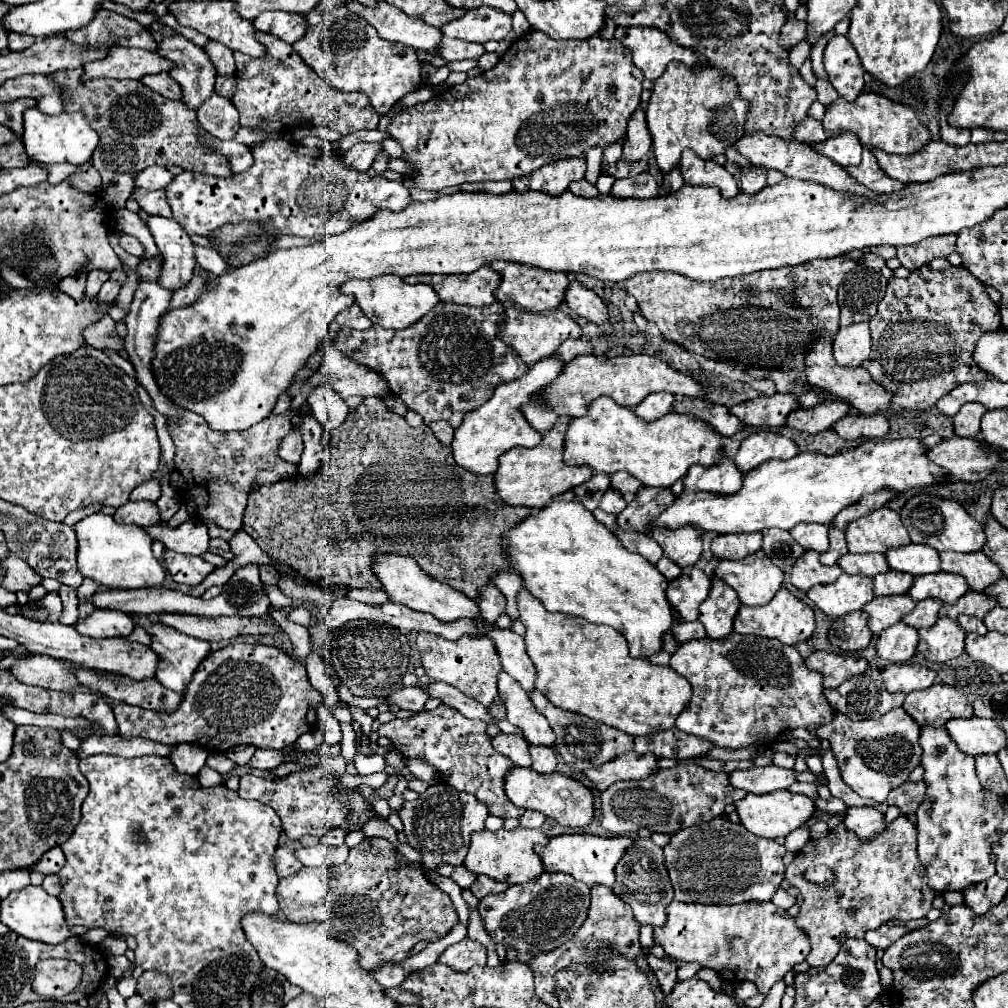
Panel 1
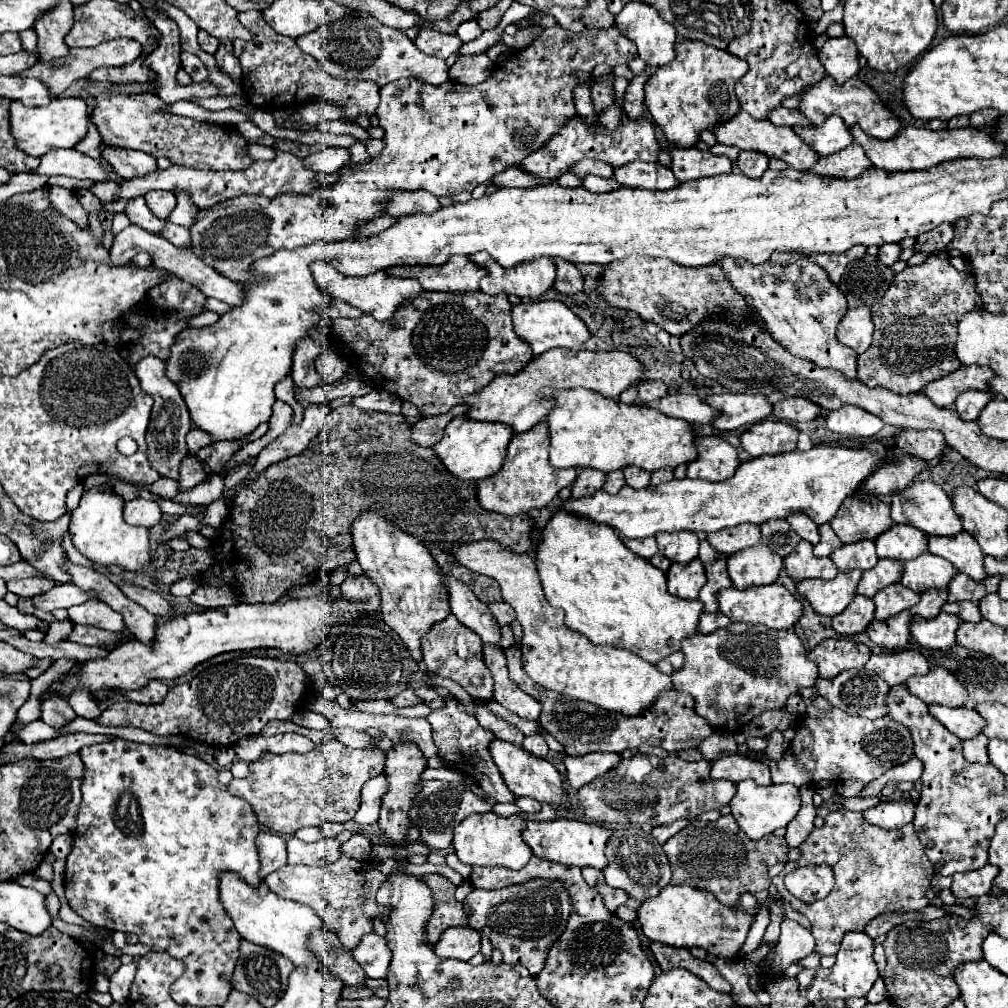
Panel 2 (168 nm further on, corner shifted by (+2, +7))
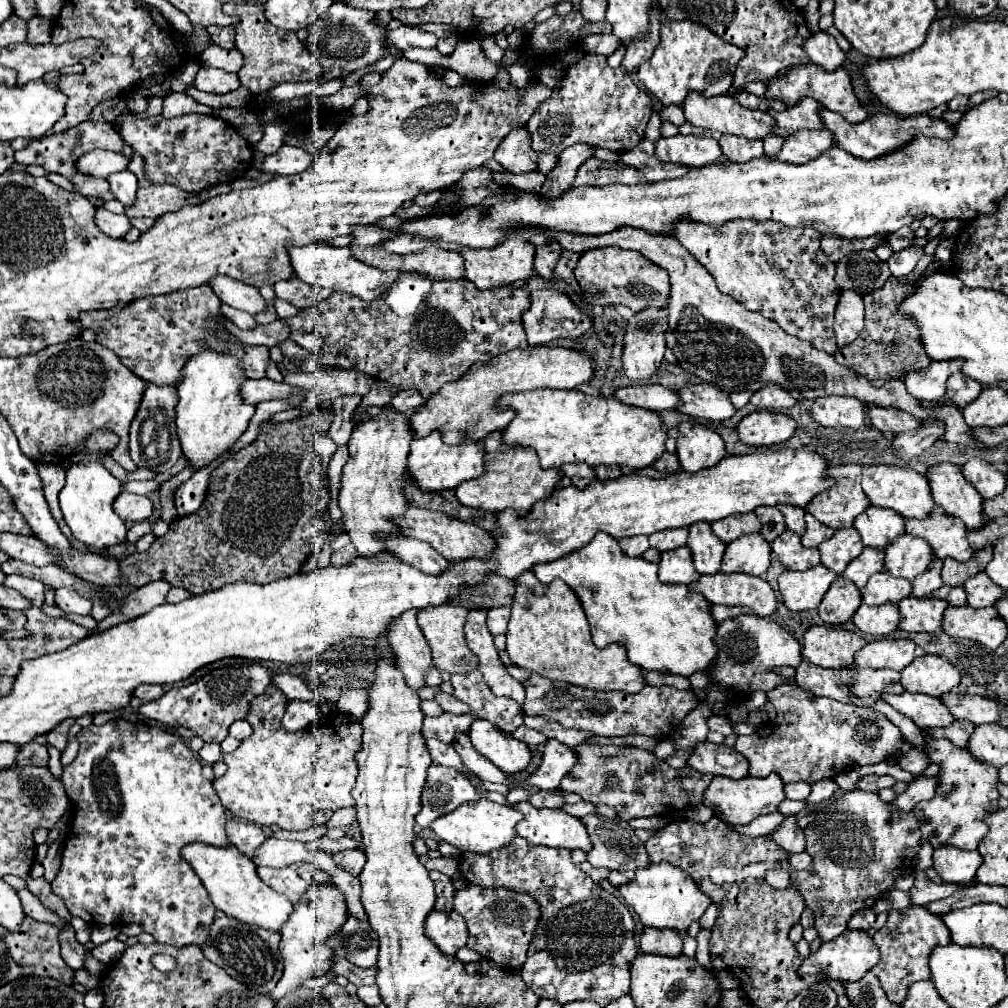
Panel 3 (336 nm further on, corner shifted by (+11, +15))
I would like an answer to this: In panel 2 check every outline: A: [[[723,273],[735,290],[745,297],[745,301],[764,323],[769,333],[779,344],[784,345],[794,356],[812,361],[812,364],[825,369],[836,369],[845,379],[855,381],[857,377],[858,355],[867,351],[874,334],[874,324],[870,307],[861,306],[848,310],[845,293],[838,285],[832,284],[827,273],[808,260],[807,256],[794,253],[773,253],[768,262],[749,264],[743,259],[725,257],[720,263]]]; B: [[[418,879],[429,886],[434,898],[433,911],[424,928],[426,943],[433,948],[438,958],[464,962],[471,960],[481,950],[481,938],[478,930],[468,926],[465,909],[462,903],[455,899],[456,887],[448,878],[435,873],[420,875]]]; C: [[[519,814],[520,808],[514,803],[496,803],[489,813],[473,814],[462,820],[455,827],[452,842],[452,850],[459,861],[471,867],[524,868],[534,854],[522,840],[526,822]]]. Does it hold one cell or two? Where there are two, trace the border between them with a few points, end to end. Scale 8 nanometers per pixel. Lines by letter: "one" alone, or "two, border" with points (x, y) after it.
A: two, border (848, 310), (836, 326), (835, 334), (839, 341), (845, 346), (852, 348), (858, 354)
B: two, border (467, 925), (448, 927), (432, 947)
C: two, border (492, 811), (503, 816), (509, 814), (518, 815)

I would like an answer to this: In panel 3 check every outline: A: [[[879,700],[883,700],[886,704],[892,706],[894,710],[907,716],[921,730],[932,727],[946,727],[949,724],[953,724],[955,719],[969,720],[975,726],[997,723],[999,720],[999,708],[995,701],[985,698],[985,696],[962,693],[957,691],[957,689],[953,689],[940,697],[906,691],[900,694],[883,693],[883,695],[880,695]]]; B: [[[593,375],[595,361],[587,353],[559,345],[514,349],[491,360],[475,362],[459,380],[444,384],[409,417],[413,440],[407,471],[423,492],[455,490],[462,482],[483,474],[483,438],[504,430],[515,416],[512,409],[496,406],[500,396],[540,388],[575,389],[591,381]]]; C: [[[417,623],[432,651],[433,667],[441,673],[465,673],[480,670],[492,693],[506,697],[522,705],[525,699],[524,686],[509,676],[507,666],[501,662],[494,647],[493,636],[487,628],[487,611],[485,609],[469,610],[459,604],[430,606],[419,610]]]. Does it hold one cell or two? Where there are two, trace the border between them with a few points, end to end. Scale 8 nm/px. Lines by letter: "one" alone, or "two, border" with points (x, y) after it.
A: two, border (939, 697), (946, 708), (954, 719)
B: two, border (413, 439), (436, 430), (447, 445), (460, 443), (465, 438), (481, 442)
C: two, border (468, 611), (463, 623), (463, 633), (467, 647), (478, 660), (478, 668)

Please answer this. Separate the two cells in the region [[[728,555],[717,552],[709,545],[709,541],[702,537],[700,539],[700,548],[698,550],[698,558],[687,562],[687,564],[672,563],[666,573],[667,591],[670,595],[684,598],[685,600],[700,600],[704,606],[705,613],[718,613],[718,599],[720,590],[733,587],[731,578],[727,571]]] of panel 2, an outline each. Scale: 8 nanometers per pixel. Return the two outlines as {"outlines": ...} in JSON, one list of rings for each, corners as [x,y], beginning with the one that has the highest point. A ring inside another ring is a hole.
{"outlines":[[[[702,537],[700,539],[700,548],[698,550],[698,560],[701,560],[705,567],[706,583],[699,591],[698,599],[704,606],[705,613],[718,613],[718,599],[720,590],[733,587],[731,578],[727,571],[728,555],[717,552],[709,545],[709,541]]],[[[698,558],[687,564],[672,563],[666,573],[667,591],[685,600],[697,600],[705,583],[705,567]]]]}

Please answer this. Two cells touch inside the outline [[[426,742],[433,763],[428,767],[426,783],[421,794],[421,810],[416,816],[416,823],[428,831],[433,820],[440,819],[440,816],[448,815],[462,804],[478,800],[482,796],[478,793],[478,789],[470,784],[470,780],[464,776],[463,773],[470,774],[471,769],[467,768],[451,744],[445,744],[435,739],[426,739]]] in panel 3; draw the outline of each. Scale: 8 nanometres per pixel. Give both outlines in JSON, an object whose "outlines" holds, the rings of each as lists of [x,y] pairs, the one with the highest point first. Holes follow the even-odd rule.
{"outlines":[[[[426,739],[426,742],[433,764],[450,766],[466,774],[471,773],[471,769],[467,768],[467,765],[465,765],[465,762],[460,758],[460,755],[457,754],[451,744],[445,744],[435,739]]],[[[431,764],[421,794],[421,810],[416,823],[428,831],[433,820],[448,815],[462,804],[482,797],[464,774],[450,766]]]]}

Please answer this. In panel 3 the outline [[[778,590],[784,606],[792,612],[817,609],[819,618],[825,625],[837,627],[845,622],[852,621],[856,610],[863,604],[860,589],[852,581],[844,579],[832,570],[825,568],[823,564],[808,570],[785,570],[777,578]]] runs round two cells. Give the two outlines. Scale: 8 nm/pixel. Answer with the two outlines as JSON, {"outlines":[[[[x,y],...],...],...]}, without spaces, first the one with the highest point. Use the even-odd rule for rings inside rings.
{"outlines":[[[[821,563],[803,571],[785,570],[777,578],[784,606],[792,612],[817,609],[837,576]]],[[[839,575],[830,584],[824,599],[818,605],[819,618],[825,625],[837,627],[852,621],[856,610],[863,604],[860,589],[852,581]]]]}

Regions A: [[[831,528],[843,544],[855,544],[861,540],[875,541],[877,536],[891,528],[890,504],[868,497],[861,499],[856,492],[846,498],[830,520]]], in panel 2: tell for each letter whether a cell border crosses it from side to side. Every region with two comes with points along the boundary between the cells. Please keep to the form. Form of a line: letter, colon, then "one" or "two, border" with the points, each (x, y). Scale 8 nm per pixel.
A: one

